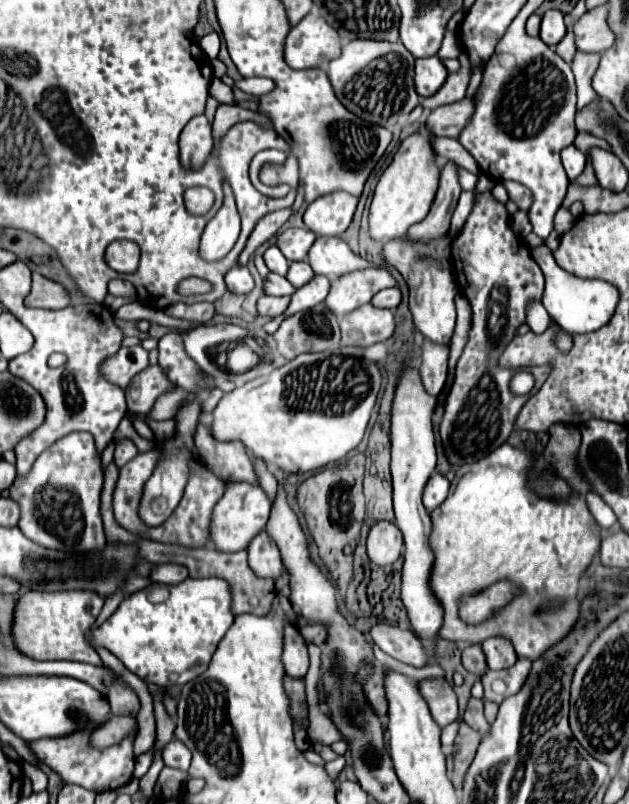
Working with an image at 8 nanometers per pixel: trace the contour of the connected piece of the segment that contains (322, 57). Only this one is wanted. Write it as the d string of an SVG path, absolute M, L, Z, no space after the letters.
M310 12L296 26L290 28L284 46L284 60L290 68L322 68L326 70L328 62L340 56L340 38L326 20Z

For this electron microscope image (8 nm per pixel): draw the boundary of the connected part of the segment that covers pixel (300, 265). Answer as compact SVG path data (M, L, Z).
M292 262L290 264L290 270L286 274L286 278L296 286L296 288L302 288L304 284L308 284L312 278L314 278L314 270L308 262Z

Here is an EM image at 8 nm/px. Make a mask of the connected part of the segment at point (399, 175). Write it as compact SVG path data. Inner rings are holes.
M420 128L416 134L408 136L402 142L392 164L384 170L384 174L376 184L374 198L370 204L370 216L368 216L368 232L372 240L390 242L390 240L404 238L408 228L424 220L426 214L430 212L430 206L438 188L440 172L432 168L432 160L436 160L436 156L430 146L430 136L424 136L424 134L428 132Z

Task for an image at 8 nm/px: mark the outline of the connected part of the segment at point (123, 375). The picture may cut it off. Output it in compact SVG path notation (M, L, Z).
M142 346L132 348L120 348L112 360L104 362L104 376L112 380L116 386L126 388L130 378L142 372L148 366L148 352Z

